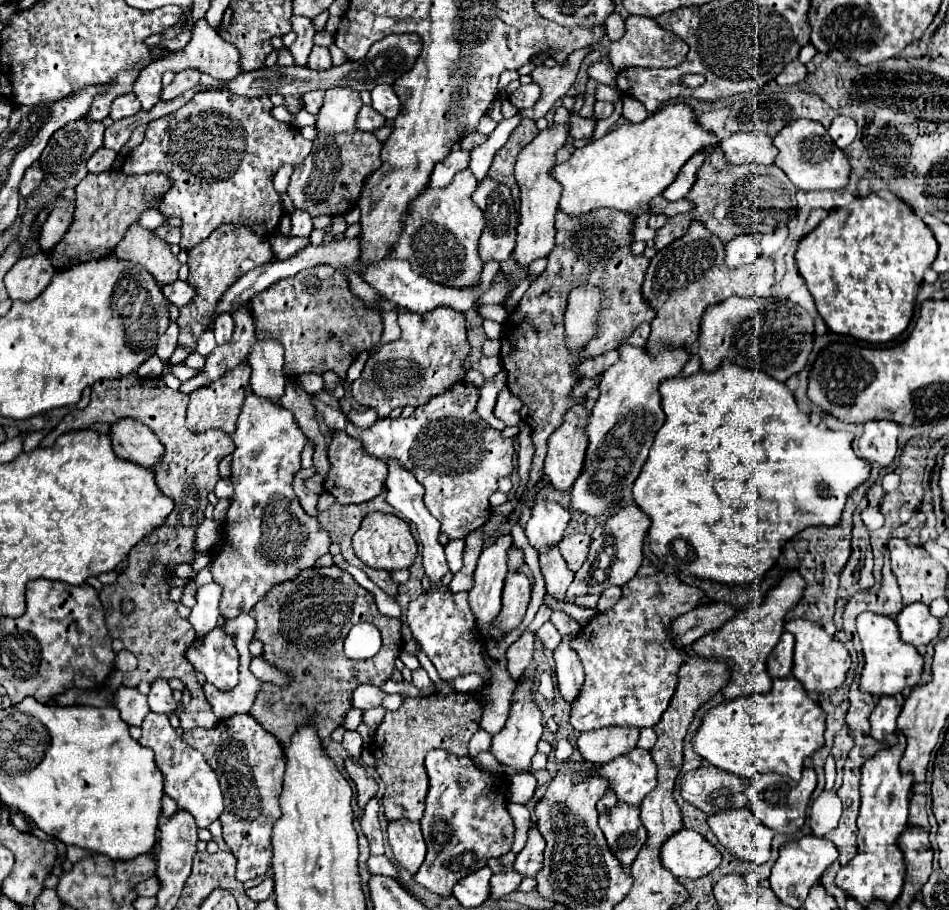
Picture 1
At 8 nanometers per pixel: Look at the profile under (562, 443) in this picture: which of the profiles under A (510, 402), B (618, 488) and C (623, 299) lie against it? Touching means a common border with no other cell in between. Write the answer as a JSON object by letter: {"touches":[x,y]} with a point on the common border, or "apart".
{"A":"apart","B":{"touches":[586,449]},"C":{"touches":[553,432]}}

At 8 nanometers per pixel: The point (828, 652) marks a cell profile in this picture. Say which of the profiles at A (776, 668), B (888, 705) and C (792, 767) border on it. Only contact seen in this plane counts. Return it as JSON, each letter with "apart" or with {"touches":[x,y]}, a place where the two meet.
{"A":{"touches":[794,649]},"B":"apart","C":{"touches":[800,684]}}

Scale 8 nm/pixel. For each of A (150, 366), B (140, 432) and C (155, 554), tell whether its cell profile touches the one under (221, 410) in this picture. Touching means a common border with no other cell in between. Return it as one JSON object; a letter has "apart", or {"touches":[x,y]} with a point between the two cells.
{"A":"apart","B":"apart","C":{"touches":[200,431]}}

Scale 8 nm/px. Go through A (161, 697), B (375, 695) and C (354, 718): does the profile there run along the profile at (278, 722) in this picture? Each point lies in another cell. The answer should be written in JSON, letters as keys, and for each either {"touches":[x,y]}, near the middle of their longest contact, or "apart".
{"A":"apart","B":{"touches":[357,687]},"C":{"touches":[345,714]}}

